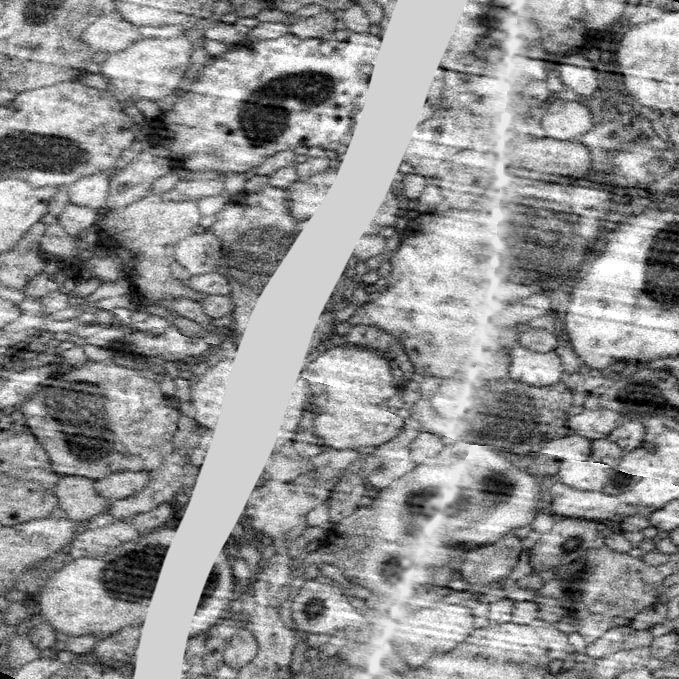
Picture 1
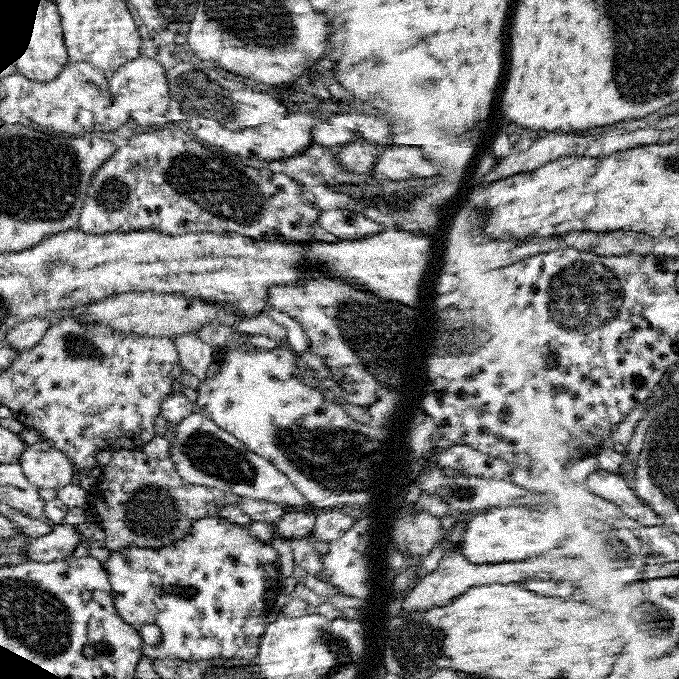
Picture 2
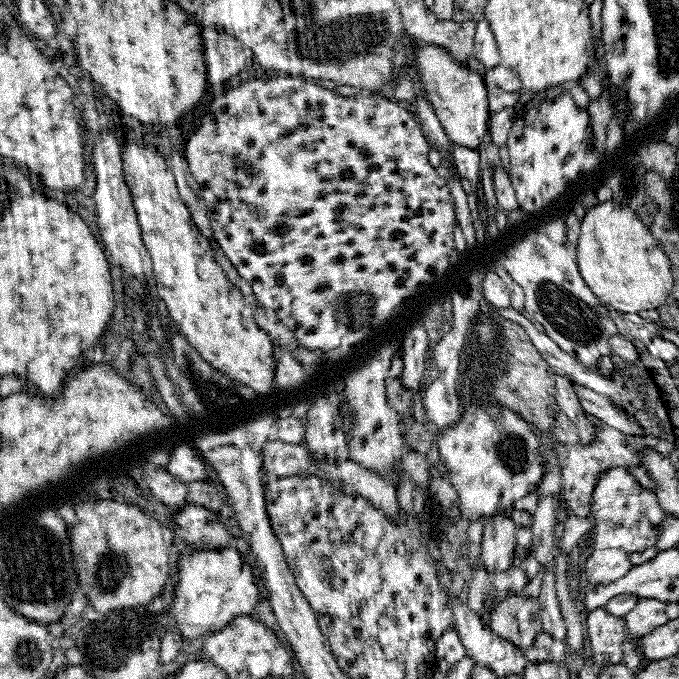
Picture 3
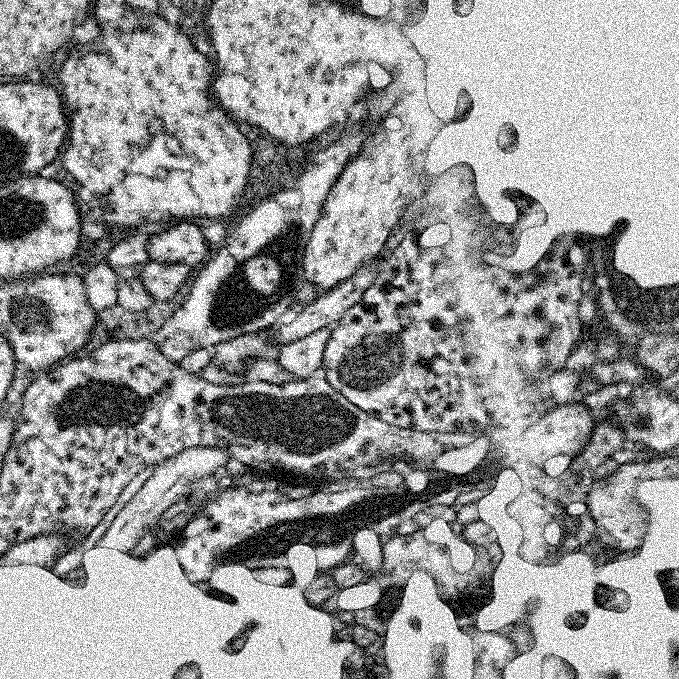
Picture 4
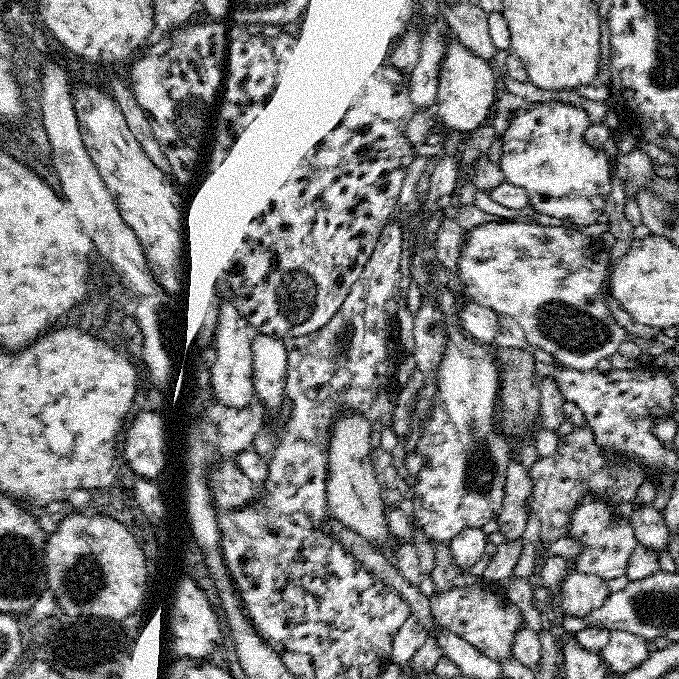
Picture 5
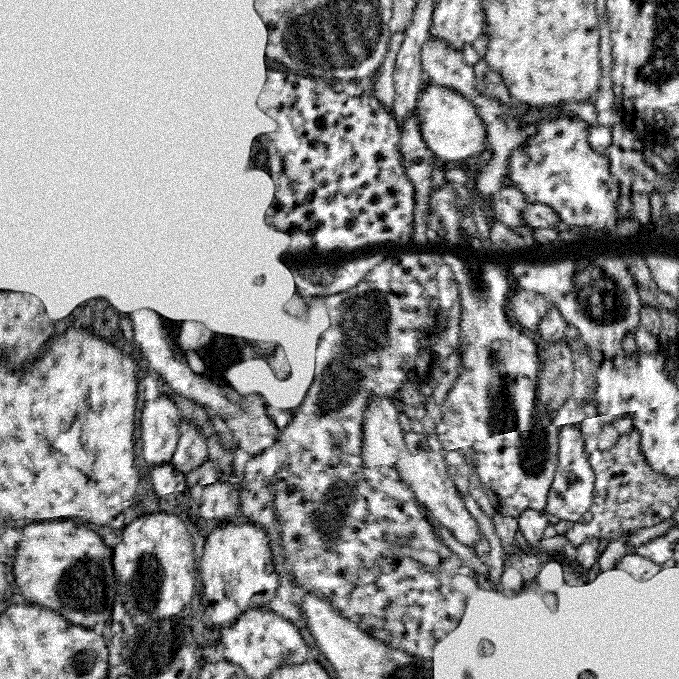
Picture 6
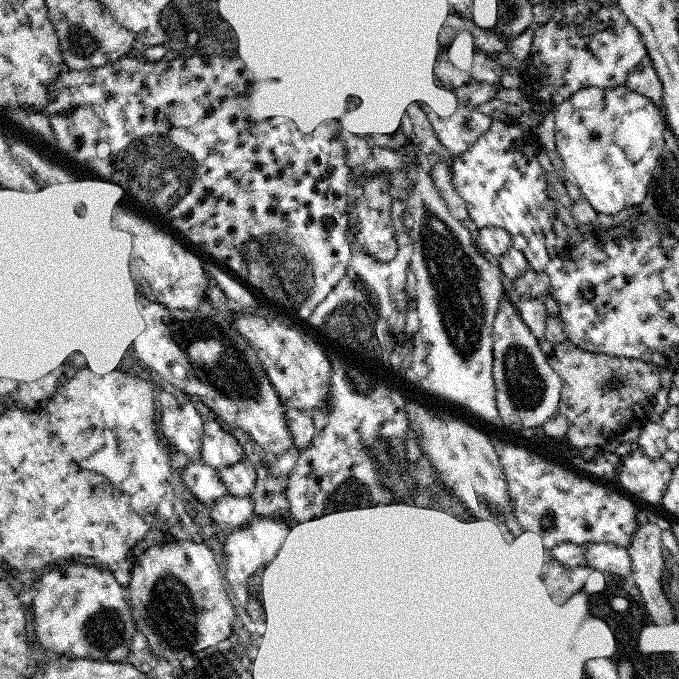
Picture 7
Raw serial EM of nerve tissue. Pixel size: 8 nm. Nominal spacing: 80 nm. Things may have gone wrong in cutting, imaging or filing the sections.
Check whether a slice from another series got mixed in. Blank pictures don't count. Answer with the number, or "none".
1

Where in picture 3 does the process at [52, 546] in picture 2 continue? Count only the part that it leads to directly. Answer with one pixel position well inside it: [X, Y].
[672, 495]

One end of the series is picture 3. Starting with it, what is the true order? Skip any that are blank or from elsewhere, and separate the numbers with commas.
3, 5, 6, 4, 7, 2

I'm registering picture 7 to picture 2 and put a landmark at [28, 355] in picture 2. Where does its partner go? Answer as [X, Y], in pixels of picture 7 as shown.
[590, 541]

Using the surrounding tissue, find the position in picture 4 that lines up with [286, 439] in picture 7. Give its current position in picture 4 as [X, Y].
[179, 342]

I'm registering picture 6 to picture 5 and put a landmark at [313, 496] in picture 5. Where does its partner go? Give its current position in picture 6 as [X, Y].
[342, 452]

